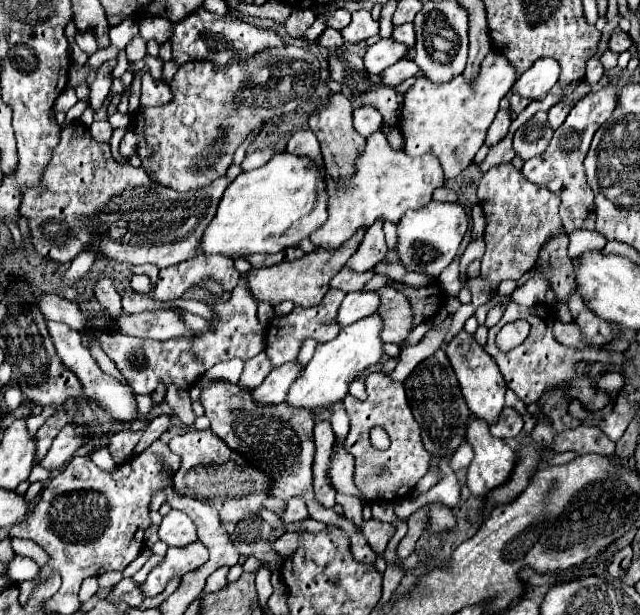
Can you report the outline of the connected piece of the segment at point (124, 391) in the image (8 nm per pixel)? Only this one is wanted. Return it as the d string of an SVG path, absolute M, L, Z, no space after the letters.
M48 321L48 331L50 331L50 337L54 341L54 347L56 347L56 353L58 357L62 359L62 363L66 363L66 367L70 371L76 373L76 377L82 381L84 385L84 393L94 401L98 403L112 419L116 421L134 421L138 411L136 411L136 401L134 401L134 391L130 391L130 387L122 385L120 381L116 381L114 377L108 377L100 371L100 367L96 365L96 361L92 359L90 351L82 345L82 335L78 331L70 331L70 327L66 327L64 323L54 323L54 321Z

